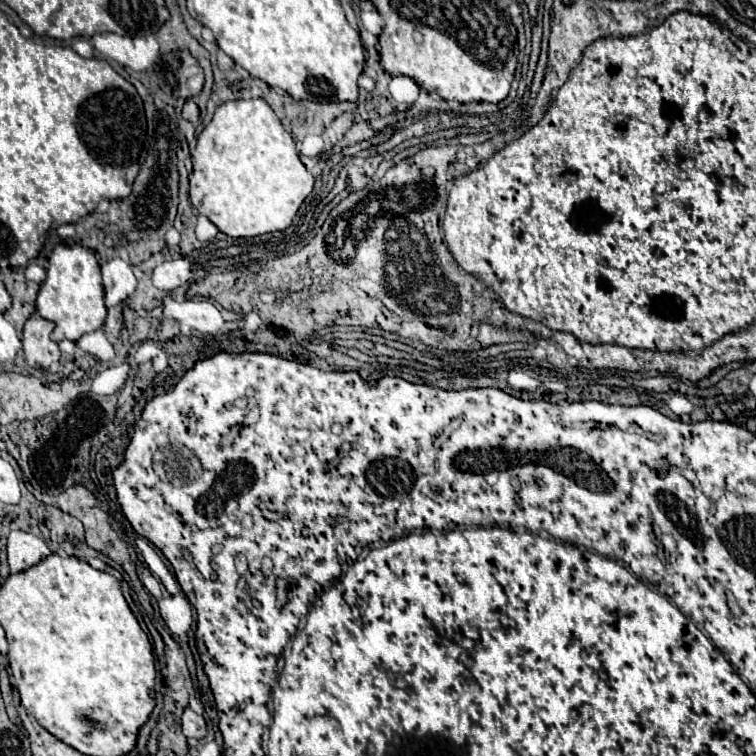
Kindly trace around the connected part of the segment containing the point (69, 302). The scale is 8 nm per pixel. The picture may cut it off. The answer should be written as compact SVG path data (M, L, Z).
M59 243L49 257L47 279L41 283L37 293L37 313L43 319L55 323L50 335L53 341L77 341L81 335L99 329L107 317L107 309L103 303L103 285L101 271L91 249L85 249L81 243Z

